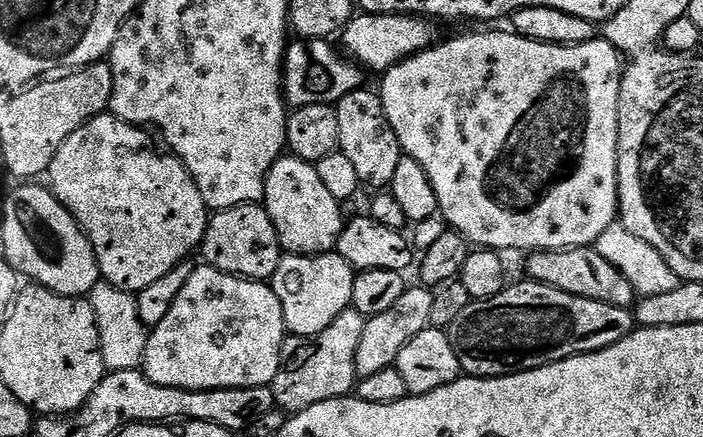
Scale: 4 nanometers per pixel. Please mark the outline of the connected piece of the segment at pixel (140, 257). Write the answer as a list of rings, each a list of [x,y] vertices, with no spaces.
[[[114,115],[96,116],[78,130],[74,130],[74,134],[70,134],[70,138],[66,138],[66,142],[62,142],[61,148],[58,149],[58,154],[54,154],[54,162],[50,162],[46,173],[47,183],[58,198],[58,202],[62,202],[62,206],[66,206],[66,210],[71,216],[76,218],[80,228],[88,235],[88,241],[92,243],[92,249],[98,258],[101,277],[107,283],[133,294],[146,290],[146,286],[151,286],[152,283],[158,282],[158,278],[164,277],[165,274],[170,274],[170,270],[174,270],[174,266],[178,266],[183,260],[189,259],[193,255],[192,251],[195,253],[204,241],[206,226],[210,219],[210,209],[206,206],[206,202],[202,198],[194,178],[186,170],[186,166],[174,155],[165,154],[163,156],[162,153],[156,152],[155,142],[144,132],[147,131],[143,127],[128,124],[125,120],[120,120]]]

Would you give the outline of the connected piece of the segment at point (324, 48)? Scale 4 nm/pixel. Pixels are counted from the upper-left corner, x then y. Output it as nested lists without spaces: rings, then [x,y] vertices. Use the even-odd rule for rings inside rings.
[[[293,39],[284,53],[284,98],[289,109],[311,104],[335,106],[346,94],[365,87],[366,72],[357,61],[349,58],[328,40]]]

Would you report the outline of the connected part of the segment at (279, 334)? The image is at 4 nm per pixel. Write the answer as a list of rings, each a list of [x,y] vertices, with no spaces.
[[[198,266],[194,270],[194,274],[190,274],[190,278],[186,278],[186,286],[182,286],[182,291],[178,294],[177,300],[174,301],[174,306],[170,306],[166,318],[162,318],[162,322],[158,322],[158,326],[149,331],[142,371],[144,377],[150,382],[178,390],[230,390],[231,388],[249,388],[250,386],[269,386],[278,374],[280,355],[285,339],[286,329],[282,314],[282,302],[278,302],[278,294],[274,294],[271,283],[243,280],[240,276],[219,272],[216,268]]]

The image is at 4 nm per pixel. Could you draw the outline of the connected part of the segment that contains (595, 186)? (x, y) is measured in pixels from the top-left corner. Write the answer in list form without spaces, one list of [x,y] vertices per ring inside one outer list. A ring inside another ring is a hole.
[[[511,30],[505,32],[476,32],[474,34],[466,34],[464,36],[456,36],[452,40],[437,42],[426,51],[419,52],[417,55],[409,56],[398,66],[394,66],[390,71],[383,73],[384,80],[378,87],[378,95],[382,106],[386,110],[386,118],[390,118],[390,126],[394,126],[394,134],[398,134],[398,142],[400,143],[400,151],[405,156],[414,158],[414,162],[418,162],[418,166],[422,166],[422,170],[426,170],[426,174],[430,178],[430,186],[434,186],[434,194],[438,198],[438,206],[440,207],[439,215],[444,217],[445,225],[451,231],[456,232],[459,236],[468,239],[469,245],[475,246],[480,250],[495,250],[501,254],[509,254],[508,252],[524,252],[523,254],[531,254],[534,252],[549,252],[550,250],[558,250],[559,248],[586,248],[595,245],[596,239],[605,232],[612,224],[618,220],[618,118],[620,117],[620,78],[622,75],[622,53],[619,52],[614,45],[606,39],[597,38],[597,40],[584,40],[581,44],[567,44],[561,42],[558,44],[543,44],[537,40],[522,38]]]

